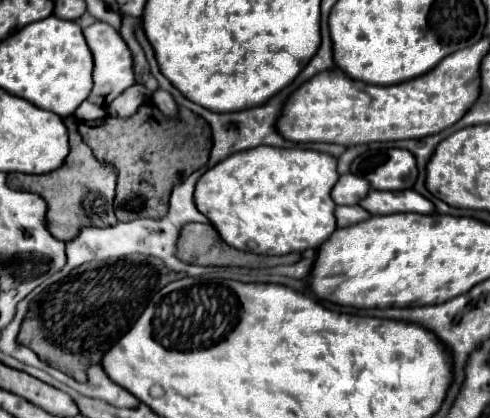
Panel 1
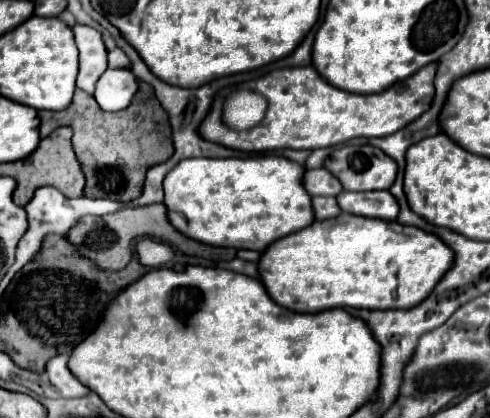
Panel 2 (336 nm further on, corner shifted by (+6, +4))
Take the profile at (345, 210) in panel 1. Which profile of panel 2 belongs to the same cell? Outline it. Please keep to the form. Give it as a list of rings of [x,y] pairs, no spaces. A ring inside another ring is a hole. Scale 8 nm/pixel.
[[[316,196],[316,198],[312,198],[312,206],[314,206],[316,220],[326,220],[326,218],[338,216],[342,212],[336,198],[332,198],[332,196]]]

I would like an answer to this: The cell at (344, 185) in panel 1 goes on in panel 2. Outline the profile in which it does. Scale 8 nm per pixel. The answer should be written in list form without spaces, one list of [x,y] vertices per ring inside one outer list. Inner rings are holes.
[[[326,168],[306,170],[304,172],[304,188],[310,188],[312,196],[338,196],[344,188],[336,176],[332,176]]]

